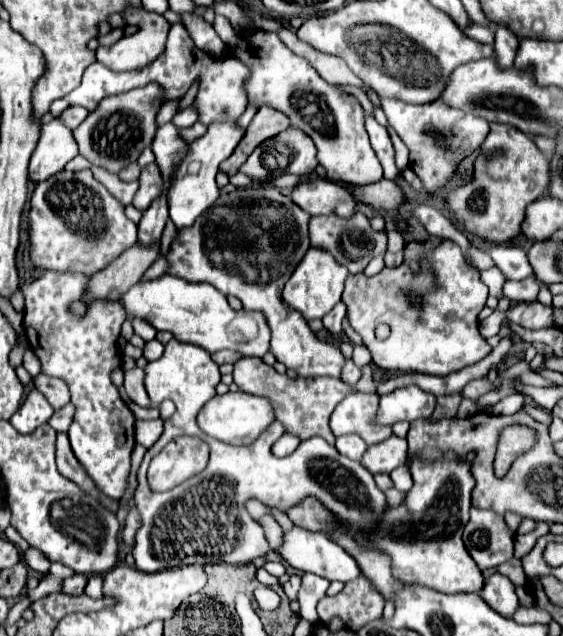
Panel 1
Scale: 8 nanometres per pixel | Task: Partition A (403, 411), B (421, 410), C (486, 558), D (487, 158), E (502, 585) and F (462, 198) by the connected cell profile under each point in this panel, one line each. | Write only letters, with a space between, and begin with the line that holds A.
A B
C
D F
E

